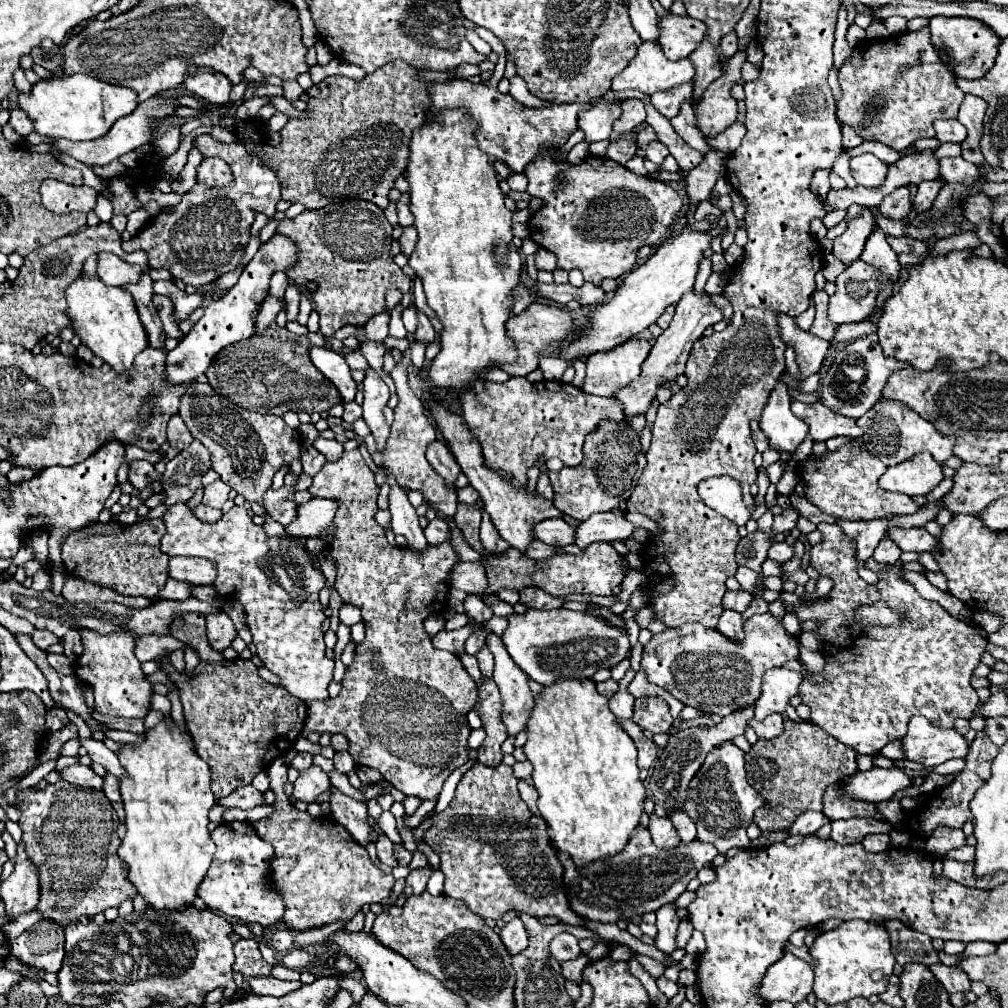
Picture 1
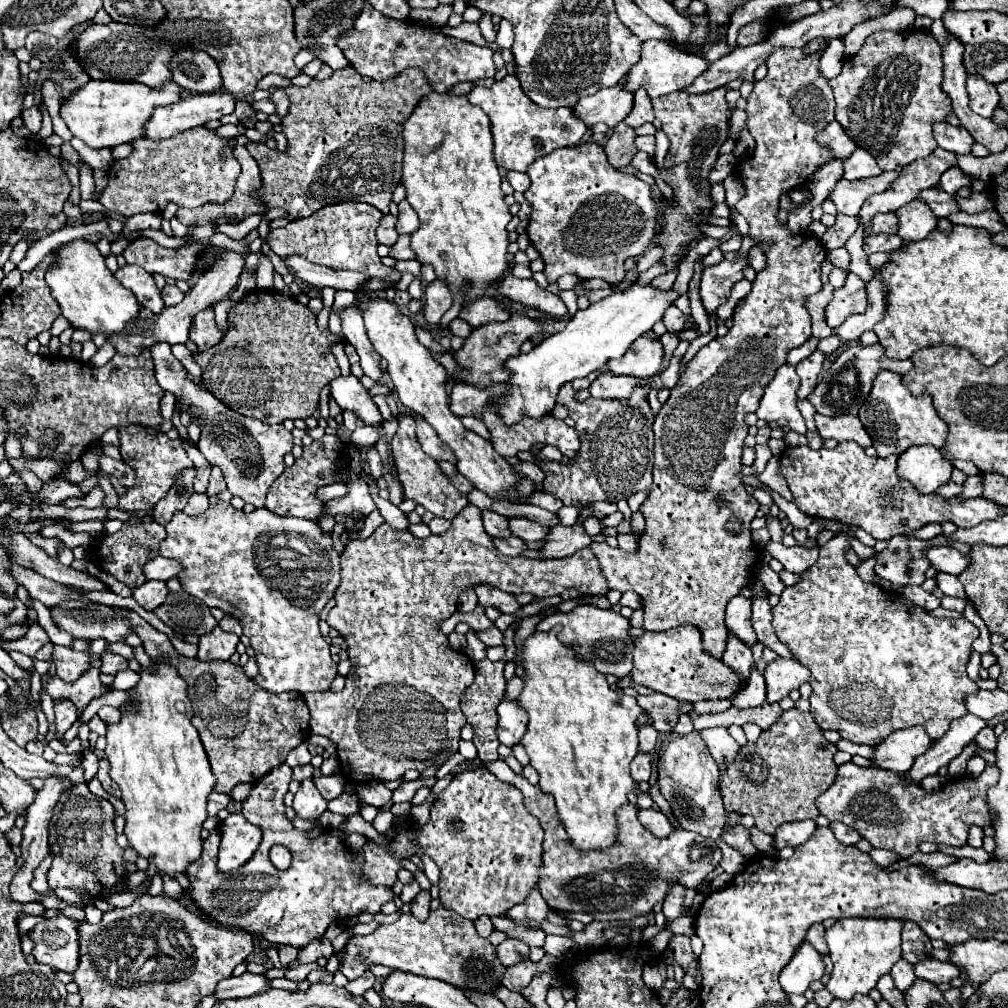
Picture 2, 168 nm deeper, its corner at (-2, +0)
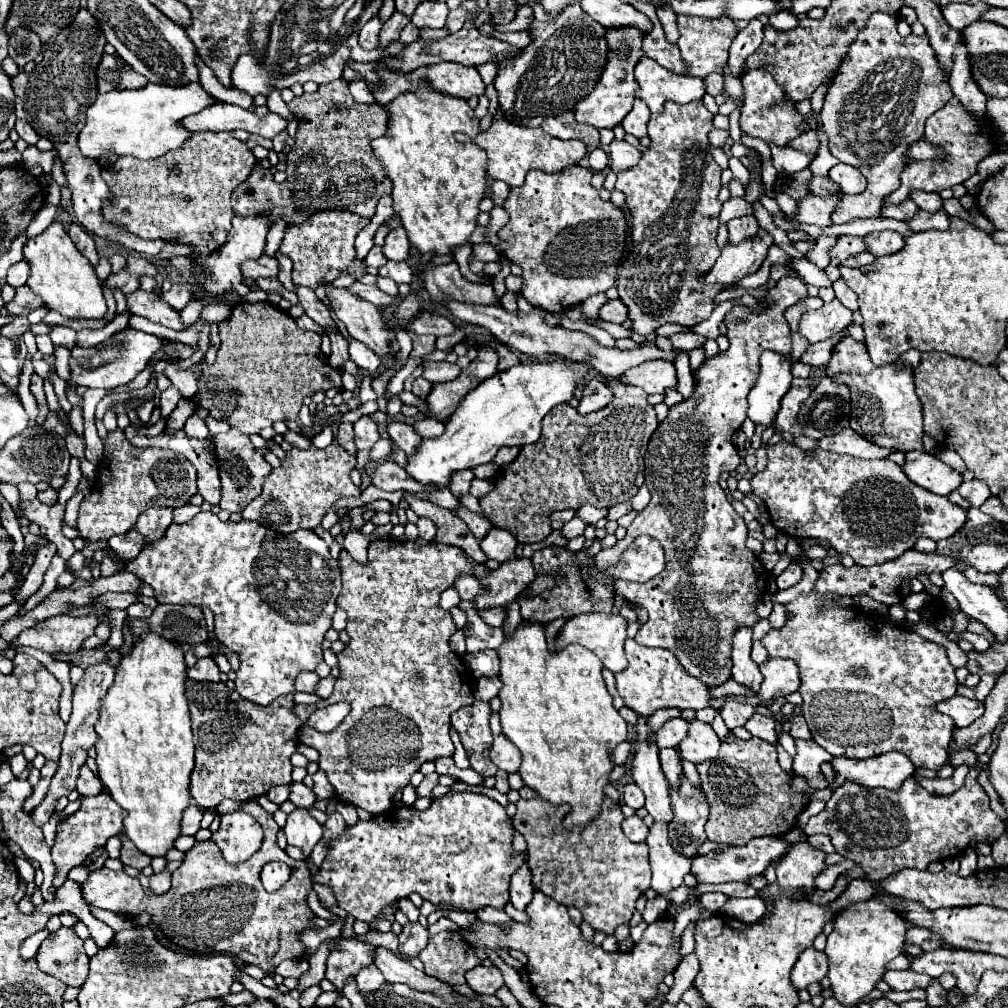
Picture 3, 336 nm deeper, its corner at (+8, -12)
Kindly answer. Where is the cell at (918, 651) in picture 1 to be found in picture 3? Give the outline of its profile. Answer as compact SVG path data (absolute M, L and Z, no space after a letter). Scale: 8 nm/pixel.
M810 591L808 595L800 595L796 597L794 601L786 603L786 623L784 627L780 629L772 629L764 635L762 643L764 647L768 649L770 657L784 657L784 659L792 659L798 669L800 669L800 695L804 699L802 703L802 713L804 713L804 719L814 735L814 741L824 747L828 753L832 753L834 757L848 757L848 759L868 759L872 755L880 755L880 753L886 753L886 751L902 751L910 757L910 761L914 763L914 767L926 767L926 769L940 769L944 763L946 763L946 745L950 743L950 737L952 737L952 731L954 731L954 721L950 721L950 717L942 715L936 711L936 703L944 701L944 699L950 699L956 695L956 689L958 689L958 681L956 681L956 675L954 675L954 667L950 665L948 661L948 655L946 655L946 647L938 645L938 643L932 643L928 639L922 639L918 633L914 631L908 631L902 626L892 625L885 620L885 629L880 629L881 625L878 625L879 619L875 615L866 615L866 613L858 613L858 609L846 609L846 607L840 607L840 609L828 609L826 603L834 601L834 599L840 599L840 595L834 595L834 593L818 593L818 591Z

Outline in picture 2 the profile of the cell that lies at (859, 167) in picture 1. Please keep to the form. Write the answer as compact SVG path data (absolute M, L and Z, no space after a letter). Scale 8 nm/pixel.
M856 149L850 157L844 159L844 173L842 177L848 181L856 179L868 179L880 175L882 169L876 165L876 159L868 155L864 149Z

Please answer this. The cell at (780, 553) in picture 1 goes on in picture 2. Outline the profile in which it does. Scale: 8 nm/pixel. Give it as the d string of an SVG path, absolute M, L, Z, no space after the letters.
M774 541L766 545L766 551L774 559L778 559L786 571L798 573L798 575L808 567L812 567L812 563L816 563L816 557L818 557L818 547L786 547Z

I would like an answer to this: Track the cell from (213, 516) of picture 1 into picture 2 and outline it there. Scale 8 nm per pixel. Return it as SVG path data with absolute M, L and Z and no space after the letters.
M192 493L190 501L184 507L184 513L186 515L200 515L200 513L204 513L208 509L208 505L210 503L208 503L208 495L206 493Z

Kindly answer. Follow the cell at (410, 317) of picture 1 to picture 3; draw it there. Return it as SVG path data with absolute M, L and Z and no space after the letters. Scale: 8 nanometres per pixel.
M422 361L422 377L432 381L450 381L458 375L460 367L456 363L448 361Z

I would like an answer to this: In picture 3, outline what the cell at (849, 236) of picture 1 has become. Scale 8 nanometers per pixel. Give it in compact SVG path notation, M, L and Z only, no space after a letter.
M952 97L942 109L938 109L930 119L926 119L926 133L924 137L930 143L942 145L946 149L946 161L914 161L902 173L902 185L884 197L882 205L900 205L902 201L910 199L912 191L942 191L950 189L958 183L964 183L968 177L976 173L976 165L986 155L994 153L998 141L994 133L988 129L986 121L978 121L962 109L962 103Z

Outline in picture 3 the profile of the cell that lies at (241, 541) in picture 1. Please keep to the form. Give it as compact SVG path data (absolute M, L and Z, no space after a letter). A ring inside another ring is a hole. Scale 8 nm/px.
M200 511L184 525L172 523L164 537L132 559L126 569L136 573L156 591L158 603L180 603L194 607L210 607L214 613L216 639L240 657L240 669L234 679L240 697L270 705L276 697L296 693L294 679L302 671L316 671L322 661L320 643L332 625L336 597L340 593L340 577L336 559L332 559L326 543L314 531L298 529L282 535L256 521L220 521L212 511ZM264 543L264 563L258 563Z

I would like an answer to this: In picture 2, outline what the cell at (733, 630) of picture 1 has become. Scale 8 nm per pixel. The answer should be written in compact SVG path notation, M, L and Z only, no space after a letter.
M732 633L728 637L728 645L726 645L726 651L724 651L724 657L722 661L736 673L740 673L740 677L744 677L744 681L750 679L750 671L752 671L752 665L754 665L754 657L752 657L752 651L748 645L744 645L742 641L738 641Z

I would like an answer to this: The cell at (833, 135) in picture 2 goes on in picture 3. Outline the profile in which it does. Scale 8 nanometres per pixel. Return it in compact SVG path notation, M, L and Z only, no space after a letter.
M810 127L806 133L802 133L802 137L798 137L798 141L790 141L790 147L792 147L792 149L798 149L798 151L804 151L804 153L818 155L820 141L818 141L816 129Z

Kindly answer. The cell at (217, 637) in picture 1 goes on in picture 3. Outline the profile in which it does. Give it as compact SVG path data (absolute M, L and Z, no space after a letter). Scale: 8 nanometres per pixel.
M204 657L188 669L188 677L194 681L220 681L220 669L212 657Z

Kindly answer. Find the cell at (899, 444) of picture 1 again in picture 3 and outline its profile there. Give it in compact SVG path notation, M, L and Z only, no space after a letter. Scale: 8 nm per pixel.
M844 337L842 343L834 347L834 357L826 367L828 375L844 375L844 383L850 387L850 427L878 447L896 449L902 453L924 451L922 445L922 403L914 391L912 369L898 369L894 363L888 367L876 367L868 353L866 345Z

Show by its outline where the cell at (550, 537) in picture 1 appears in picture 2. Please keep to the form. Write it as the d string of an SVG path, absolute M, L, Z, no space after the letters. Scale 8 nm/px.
M522 517L508 519L508 523L510 523L512 535L520 537L528 545L528 549L542 549L544 547L548 527L542 527L540 523L530 521L530 519L522 519Z

